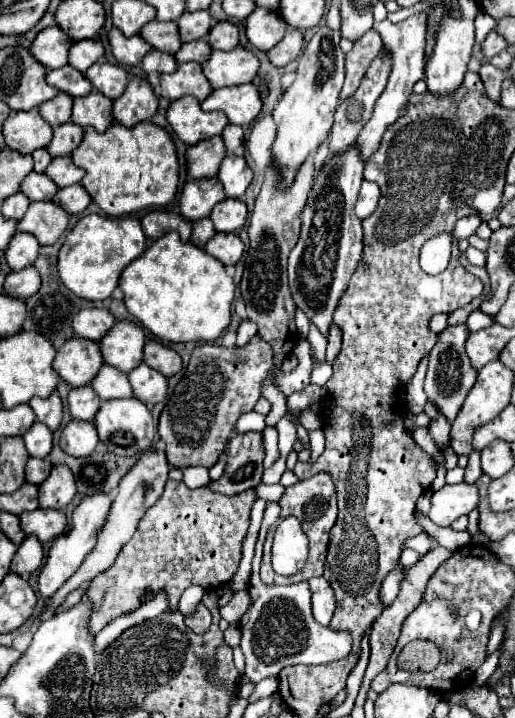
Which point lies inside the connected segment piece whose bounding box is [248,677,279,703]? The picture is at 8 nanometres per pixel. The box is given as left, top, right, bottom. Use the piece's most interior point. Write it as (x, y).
(270, 685)

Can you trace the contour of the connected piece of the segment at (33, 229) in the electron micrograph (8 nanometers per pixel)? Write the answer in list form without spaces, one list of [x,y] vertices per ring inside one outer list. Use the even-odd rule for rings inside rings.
[[[53,201],[31,203],[25,217],[17,223],[17,231],[31,233],[41,245],[53,245],[69,225],[69,215]]]

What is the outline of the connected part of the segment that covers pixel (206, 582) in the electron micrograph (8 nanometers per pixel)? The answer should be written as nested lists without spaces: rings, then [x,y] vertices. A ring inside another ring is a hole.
[[[171,481],[165,487],[165,493],[161,499],[145,513],[141,519],[141,525],[137,527],[135,535],[131,541],[121,549],[117,555],[117,561],[109,567],[109,571],[97,575],[91,583],[93,585],[93,601],[95,601],[95,611],[91,617],[91,631],[99,633],[113,617],[119,613],[129,613],[137,609],[151,593],[157,591],[167,591],[169,593],[169,607],[177,609],[181,593],[189,585],[201,585],[205,589],[219,589],[225,583],[231,581],[231,577],[237,571],[239,559],[241,559],[241,543],[245,539],[247,527],[249,527],[249,511],[255,501],[255,489],[253,491],[243,491],[241,495],[217,495],[207,491],[207,489],[187,489],[185,483]]]

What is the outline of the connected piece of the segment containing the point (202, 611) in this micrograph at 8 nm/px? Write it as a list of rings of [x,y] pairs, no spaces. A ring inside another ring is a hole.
[[[200,603],[194,615],[186,617],[184,621],[194,633],[205,633],[211,625],[212,616],[204,604]]]

